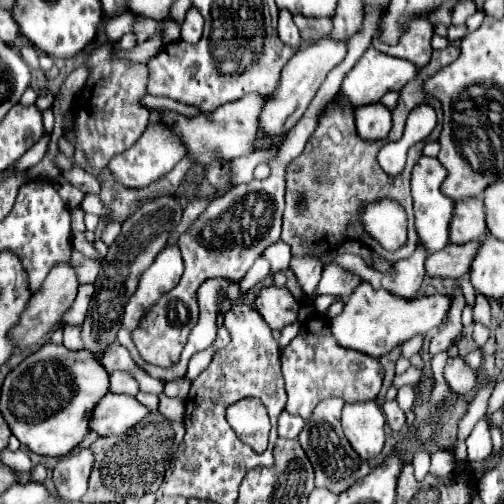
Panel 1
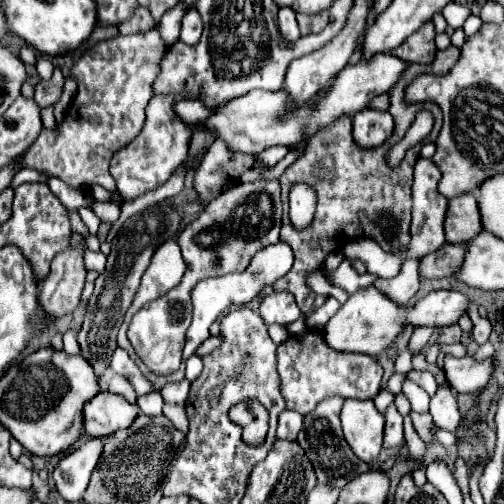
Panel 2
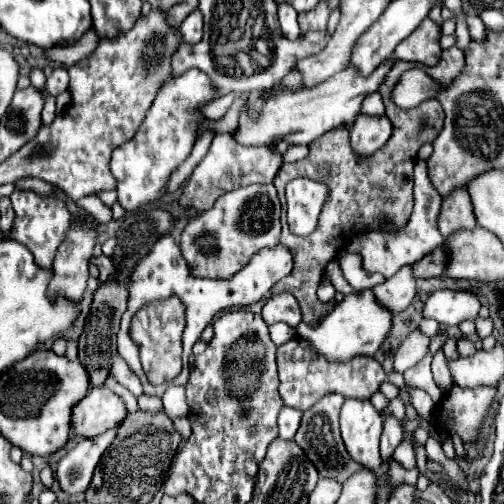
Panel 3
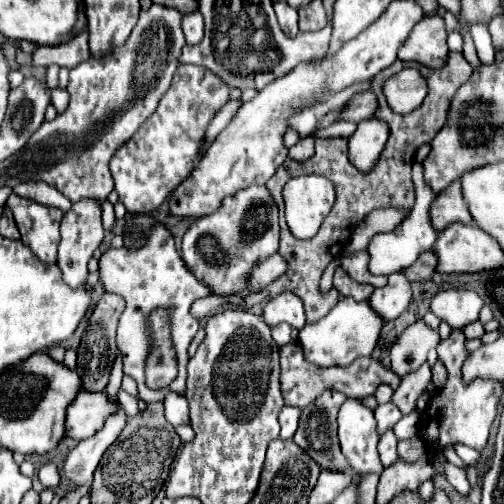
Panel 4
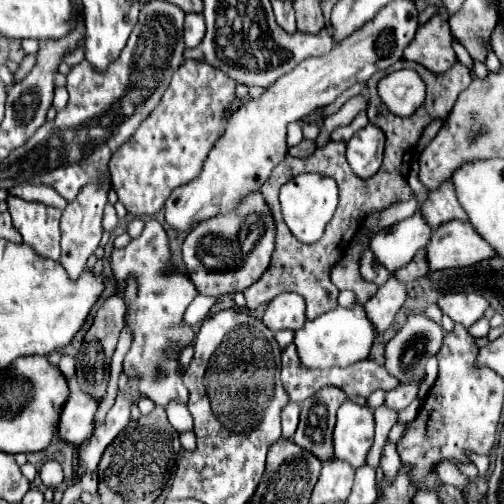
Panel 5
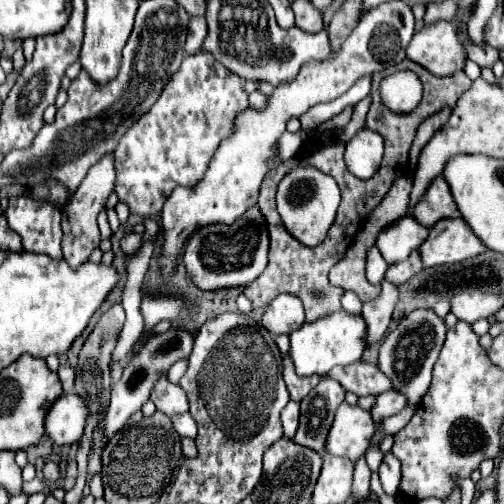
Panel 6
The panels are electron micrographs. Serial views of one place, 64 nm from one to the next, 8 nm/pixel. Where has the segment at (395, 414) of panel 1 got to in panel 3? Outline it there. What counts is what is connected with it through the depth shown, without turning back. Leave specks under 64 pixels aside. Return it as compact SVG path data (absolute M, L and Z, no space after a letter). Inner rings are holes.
M388 414L386 420L384 420L384 432L382 432L382 440L380 440L380 456L384 460L390 460L392 452L396 450L396 446L402 440L404 440L402 422L398 418L394 418L392 414Z

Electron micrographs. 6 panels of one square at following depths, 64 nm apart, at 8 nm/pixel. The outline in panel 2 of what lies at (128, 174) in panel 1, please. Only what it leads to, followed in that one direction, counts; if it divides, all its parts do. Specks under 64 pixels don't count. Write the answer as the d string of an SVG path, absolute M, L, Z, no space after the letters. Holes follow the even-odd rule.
M152 96L146 108L146 124L140 136L136 136L136 140L132 140L128 148L122 148L120 152L116 152L116 156L112 156L110 174L116 180L116 188L124 198L124 202L134 200L162 186L170 178L170 174L184 162L188 154L192 130L172 112L172 104L176 100L182 100L182 96Z

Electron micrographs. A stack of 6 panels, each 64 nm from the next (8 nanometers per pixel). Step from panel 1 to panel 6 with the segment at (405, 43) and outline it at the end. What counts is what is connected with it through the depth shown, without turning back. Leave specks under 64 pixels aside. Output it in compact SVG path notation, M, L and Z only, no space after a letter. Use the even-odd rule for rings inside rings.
M438 20L424 24L416 32L412 44L408 44L406 58L424 66L434 76L450 76L456 68L464 68L466 52L458 42L452 24Z

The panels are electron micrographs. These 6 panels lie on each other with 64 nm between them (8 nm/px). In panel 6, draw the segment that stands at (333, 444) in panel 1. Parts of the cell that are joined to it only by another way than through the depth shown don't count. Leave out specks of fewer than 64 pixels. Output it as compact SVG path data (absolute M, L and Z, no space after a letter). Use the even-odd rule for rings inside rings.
M322 380L302 402L300 426L294 436L294 442L316 452L326 450L326 438L334 422L336 408L344 402L344 388L332 380Z

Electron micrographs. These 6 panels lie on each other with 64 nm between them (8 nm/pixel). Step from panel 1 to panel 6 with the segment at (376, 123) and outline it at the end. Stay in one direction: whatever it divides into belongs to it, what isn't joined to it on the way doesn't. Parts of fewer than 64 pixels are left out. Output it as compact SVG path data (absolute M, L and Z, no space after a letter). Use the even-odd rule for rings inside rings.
M362 128L346 144L344 160L346 160L348 170L354 176L358 176L362 180L368 180L380 168L382 152L384 152L384 138L370 128Z

